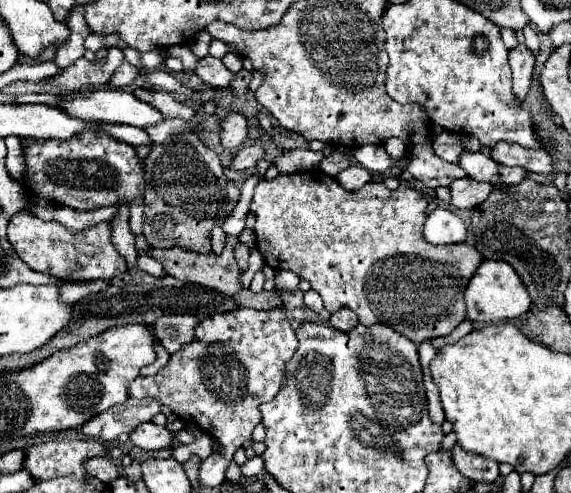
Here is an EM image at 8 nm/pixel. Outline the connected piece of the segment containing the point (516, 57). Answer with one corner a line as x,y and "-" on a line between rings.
519,44
509,52
509,64
513,70
513,92
519,100
523,100
531,86
535,54
525,44

